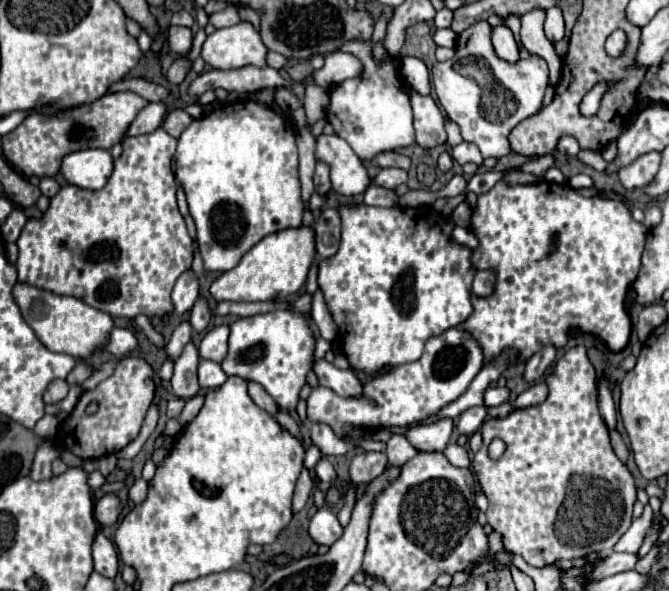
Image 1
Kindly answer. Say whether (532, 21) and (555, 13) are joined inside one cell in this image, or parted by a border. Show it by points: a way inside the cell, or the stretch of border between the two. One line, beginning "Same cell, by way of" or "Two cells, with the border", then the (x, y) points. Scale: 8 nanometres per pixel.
Two cells, with the border (546, 11), (544, 33), (545, 36), (547, 36), (547, 38), (554, 45)

